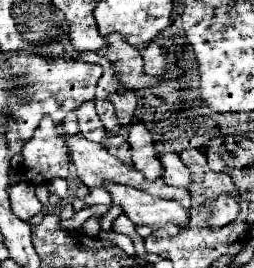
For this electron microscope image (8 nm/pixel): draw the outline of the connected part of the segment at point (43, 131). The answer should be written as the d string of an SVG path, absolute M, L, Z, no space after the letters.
M43 117L33 136L23 147L23 175L35 185L45 185L55 177L67 177L69 153L59 138L56 123Z

